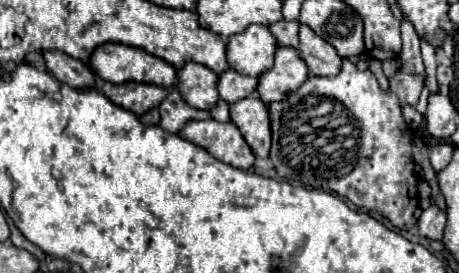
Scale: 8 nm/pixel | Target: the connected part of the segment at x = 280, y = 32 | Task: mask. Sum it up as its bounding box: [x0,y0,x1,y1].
[268,20,300,48]

